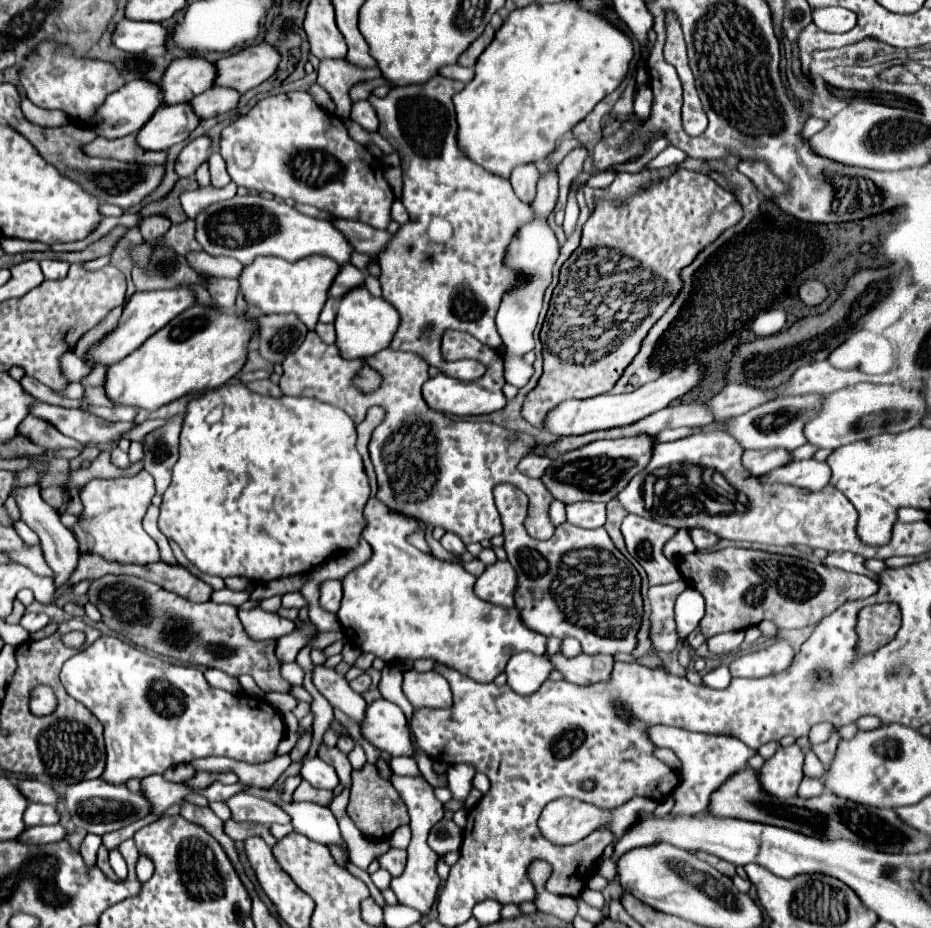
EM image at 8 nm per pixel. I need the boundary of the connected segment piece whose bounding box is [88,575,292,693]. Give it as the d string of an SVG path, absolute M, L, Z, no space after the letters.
M106 575L102 579L96 579L94 583L90 583L88 589L90 595L90 603L94 603L98 607L98 611L102 613L102 621L114 629L116 633L124 635L128 641L132 641L134 645L148 649L148 651L156 651L160 655L178 659L178 661L186 661L190 665L206 665L206 667L216 667L232 677L240 677L240 675L250 675L254 677L256 685L264 691L264 693L288 693L290 691L290 683L280 675L280 659L274 655L276 651L276 641L254 641L252 637L248 637L248 633L244 631L240 619L238 619L238 609L234 605L218 605L214 601L206 601L206 603L194 603L188 601L172 591L166 591L154 583L148 583L146 579L140 577L132 577L132 575Z

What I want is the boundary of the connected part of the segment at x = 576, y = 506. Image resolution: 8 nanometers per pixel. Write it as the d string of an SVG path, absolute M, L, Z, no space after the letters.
M582 501L582 503L572 503L566 507L568 523L584 529L596 529L606 523L606 505L604 503L592 503L592 501Z

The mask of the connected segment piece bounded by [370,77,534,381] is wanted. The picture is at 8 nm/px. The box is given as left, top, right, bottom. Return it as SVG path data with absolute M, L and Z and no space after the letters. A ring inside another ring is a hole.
M434 77L424 85L408 85L408 87L390 89L390 93L384 99L370 95L370 103L376 109L378 119L380 119L378 133L400 155L402 171L404 171L402 203L404 203L406 211L410 213L408 223L404 223L398 229L398 233L392 237L392 241L388 241L388 247L384 247L378 255L378 263L382 269L382 275L380 275L382 295L402 317L400 329L396 331L390 347L414 352L416 355L420 355L428 365L434 365L442 373L448 373L456 379L476 381L476 379L480 379L484 367L478 365L472 371L472 361L448 363L442 359L442 355L440 355L442 333L448 329L466 331L492 349L498 349L502 345L502 339L494 325L496 311L502 303L502 297L508 291L512 291L516 285L526 281L526 275L504 265L504 259L500 259L500 253L504 253L508 249L512 237L520 231L520 227L534 219L534 211L514 195L509 179L504 179L500 175L492 175L486 169L482 169L480 165L472 163L468 157L462 155L460 147L456 145L456 127L458 125L456 125L452 95L462 89L464 89L462 81ZM434 217L448 219L454 227L454 233L446 243L434 243L428 237L428 225ZM460 307L478 307L478 317L474 317L474 315L468 317L468 313L462 313Z

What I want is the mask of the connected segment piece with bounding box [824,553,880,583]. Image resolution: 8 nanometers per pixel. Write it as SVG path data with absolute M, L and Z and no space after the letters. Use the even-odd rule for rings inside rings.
M830 553L826 559L824 559L826 565L834 565L834 563L840 563L840 567L844 571L852 571L852 573L862 573L866 577L872 577L876 583L880 579L878 573L870 571L866 565L864 565L864 559L858 557L858 555L852 555L852 553Z

